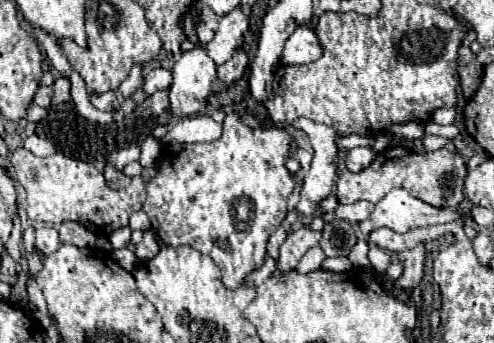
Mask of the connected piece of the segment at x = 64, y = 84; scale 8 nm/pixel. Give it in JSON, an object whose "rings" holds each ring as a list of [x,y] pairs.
{"rings":[[[58,77],[54,81],[54,95],[52,95],[52,103],[58,105],[58,103],[64,103],[70,99],[70,81],[68,77]]]}

